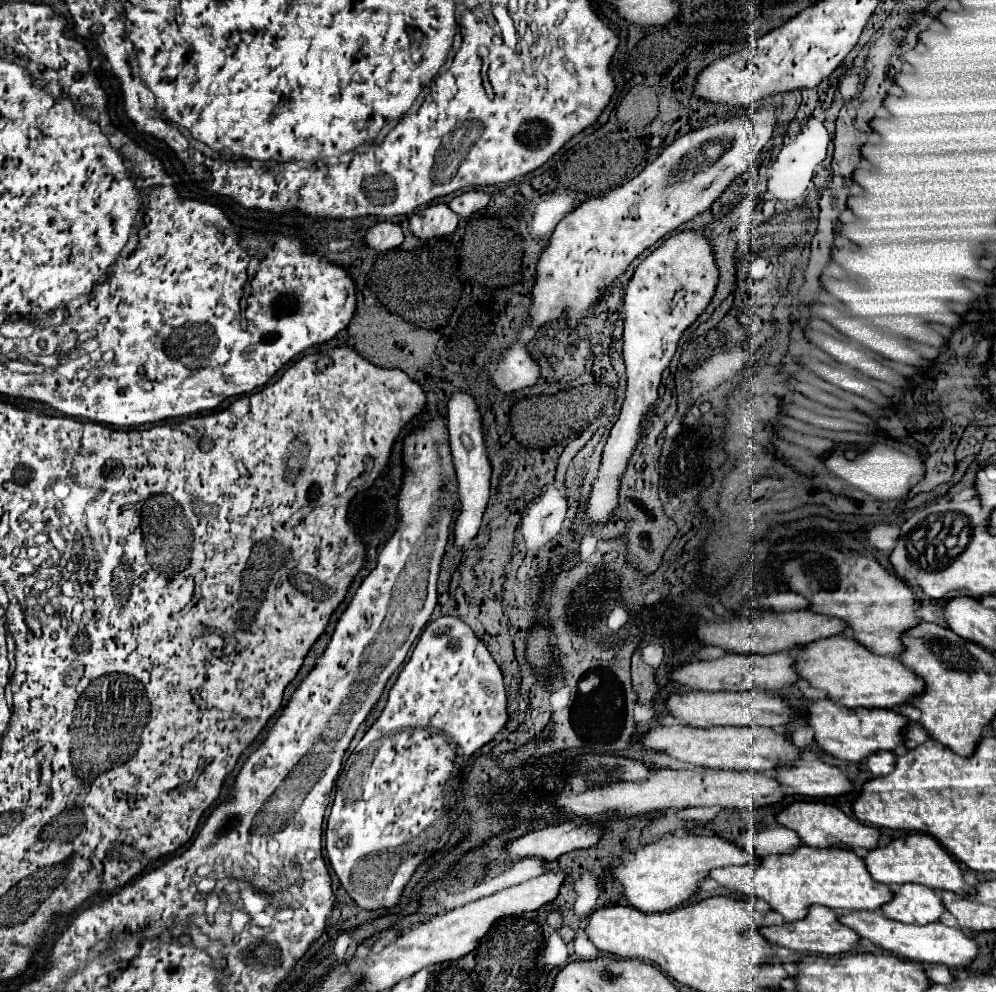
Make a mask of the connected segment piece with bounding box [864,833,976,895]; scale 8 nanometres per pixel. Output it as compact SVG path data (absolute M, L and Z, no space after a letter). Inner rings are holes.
M910 833L902 839L894 839L886 847L878 847L866 855L866 867L872 875L872 879L886 883L886 885L904 885L904 883L920 883L938 891L950 891L958 895L976 893L972 885L964 881L964 873L960 865L954 861L954 857L930 835Z

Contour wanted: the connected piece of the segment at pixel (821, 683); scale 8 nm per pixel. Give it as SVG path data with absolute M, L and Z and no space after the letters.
M836 635L804 645L796 655L796 671L812 687L826 691L832 701L846 707L894 709L916 699L926 687L922 677L908 669L898 657L874 655L870 649L846 635Z

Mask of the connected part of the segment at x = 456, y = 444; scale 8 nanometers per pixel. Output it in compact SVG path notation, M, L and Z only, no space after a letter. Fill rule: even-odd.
M454 393L448 403L448 433L450 433L450 449L452 461L458 477L458 493L460 493L460 513L454 521L454 547L464 549L476 535L482 523L482 515L488 503L490 493L490 463L482 437L482 423L476 401L466 393Z

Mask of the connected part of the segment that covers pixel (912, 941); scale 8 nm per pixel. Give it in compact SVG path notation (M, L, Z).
M856 911L842 915L840 921L854 929L860 937L870 939L872 943L880 945L882 949L894 953L900 959L910 959L924 965L942 963L950 969L956 967L970 967L972 961L978 957L978 945L958 927L946 927L944 923L928 923L928 925L904 925L884 917L880 911Z

